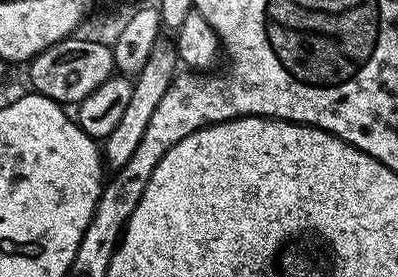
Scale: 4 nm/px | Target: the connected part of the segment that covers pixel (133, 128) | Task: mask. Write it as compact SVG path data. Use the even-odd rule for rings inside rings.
M166 37L159 38L152 53L148 53L144 69L140 69L140 73L133 76L132 98L120 122L101 144L100 150L104 156L105 166L111 172L122 168L131 159L132 153L136 153L136 145L140 145L140 140L144 138L144 129L148 129L148 121L152 121L152 113L156 113L156 105L160 105L164 93L168 93L168 85L174 80L179 67L178 50L174 48L173 42Z

